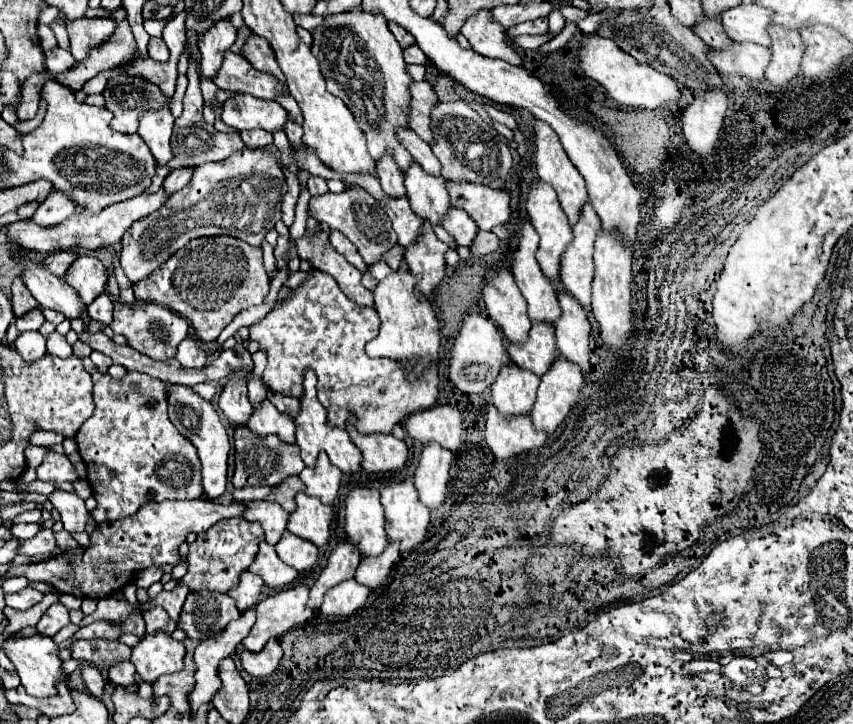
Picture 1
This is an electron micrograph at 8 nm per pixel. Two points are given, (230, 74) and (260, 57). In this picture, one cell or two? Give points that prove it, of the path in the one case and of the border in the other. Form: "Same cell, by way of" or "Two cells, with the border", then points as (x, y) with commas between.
Two cells, with the border (242, 54), (251, 65), (255, 66), (255, 69), (274, 75), (277, 79), (281, 80), (283, 85), (286, 85)

